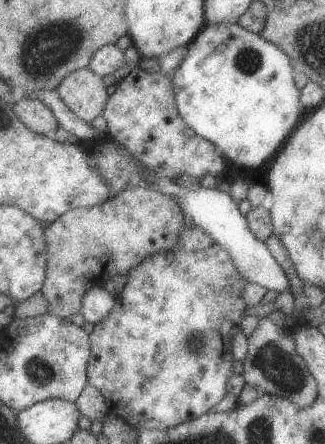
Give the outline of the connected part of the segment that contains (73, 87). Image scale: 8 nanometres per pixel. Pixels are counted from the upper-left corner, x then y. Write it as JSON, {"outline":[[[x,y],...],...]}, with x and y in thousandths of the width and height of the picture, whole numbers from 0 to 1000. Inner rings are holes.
{"outline":[[[280,151],[209,167],[175,203],[197,232],[268,275],[314,261],[338,223],[323,180]]]}

